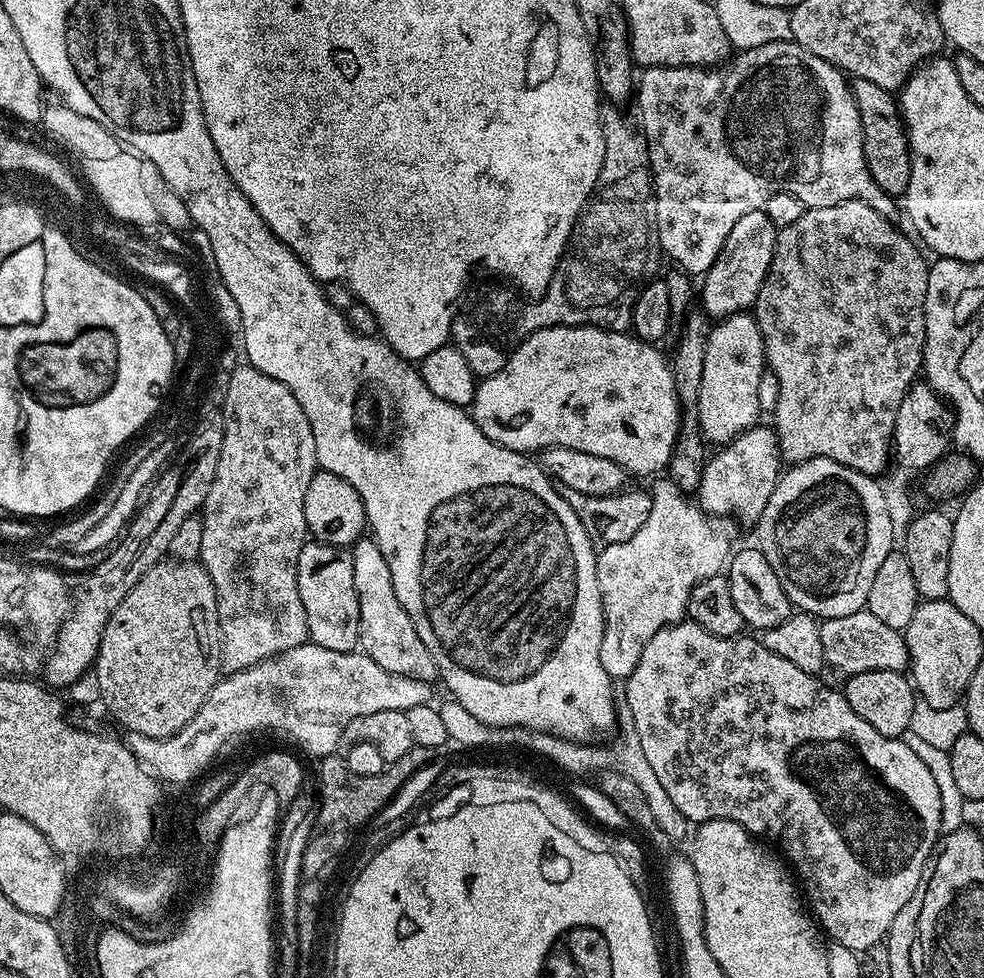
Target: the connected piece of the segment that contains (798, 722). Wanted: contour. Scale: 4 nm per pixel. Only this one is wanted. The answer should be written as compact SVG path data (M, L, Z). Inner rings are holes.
M691 622L669 624L660 630L644 647L642 658L631 676L627 677L626 684L626 705L633 715L643 753L662 782L663 789L670 794L671 801L689 822L698 825L705 824L708 820L729 820L738 822L757 838L773 840L777 844L775 847L794 869L810 908L812 903L811 911L818 917L819 927L825 933L828 931L835 943L848 947L857 954L864 954L867 948L874 947L879 940L881 943L887 937L894 918L898 918L898 910L902 910L902 906L910 902L914 886L918 886L918 878L932 853L932 847L942 835L942 802L938 798L934 774L930 774L929 767L906 746L906 742L900 738L878 734L878 730L874 730L870 722L858 718L858 714L850 710L843 691L836 689L835 692L830 685L823 684L820 678L798 670L798 666L786 662L786 658L778 658L778 654L766 650L759 639L751 640L748 634L715 636Z

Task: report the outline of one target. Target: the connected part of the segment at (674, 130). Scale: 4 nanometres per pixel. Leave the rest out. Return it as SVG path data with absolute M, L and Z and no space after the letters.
M792 46L789 52L780 52L769 64L764 64L729 100L720 104L720 80L711 76L707 67L703 68L670 68L657 66L646 68L639 73L638 91L634 100L640 103L640 120L644 138L648 142L648 167L652 169L652 185L656 187L656 205L658 206L658 234L660 246L665 257L676 260L675 267L681 272L687 272L689 277L700 278L714 266L717 256L727 242L728 235L734 230L734 224L744 214L761 211L773 192L785 192L802 198L805 209L838 206L847 200L861 200L866 202L878 214L889 218L895 217L897 201L888 193L883 192L878 182L872 177L868 169L868 158L864 145L864 126L860 117L860 110L856 105L856 98L852 93L849 77L835 68L830 62L818 58L814 54L804 51L799 46Z

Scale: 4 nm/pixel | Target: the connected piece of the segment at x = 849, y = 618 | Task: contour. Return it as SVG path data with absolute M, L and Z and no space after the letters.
M866 610L846 614L842 618L824 620L820 626L824 658L829 669L837 668L843 674L890 670L904 672L909 667L908 646L897 629L886 626Z

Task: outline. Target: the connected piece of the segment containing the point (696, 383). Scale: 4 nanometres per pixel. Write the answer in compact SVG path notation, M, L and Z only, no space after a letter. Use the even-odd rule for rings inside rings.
M697 310L689 311L688 318L684 322L684 330L680 334L680 342L676 346L676 354L672 354L670 363L672 373L676 378L676 393L680 399L682 415L680 417L680 438L676 441L676 450L672 454L672 461L666 469L667 479L674 482L680 491L685 494L692 494L700 487L700 479L704 473L702 460L698 457L706 449L706 441L700 431L698 402L702 390L702 368L706 366L706 346L712 333L714 324L707 312Z

